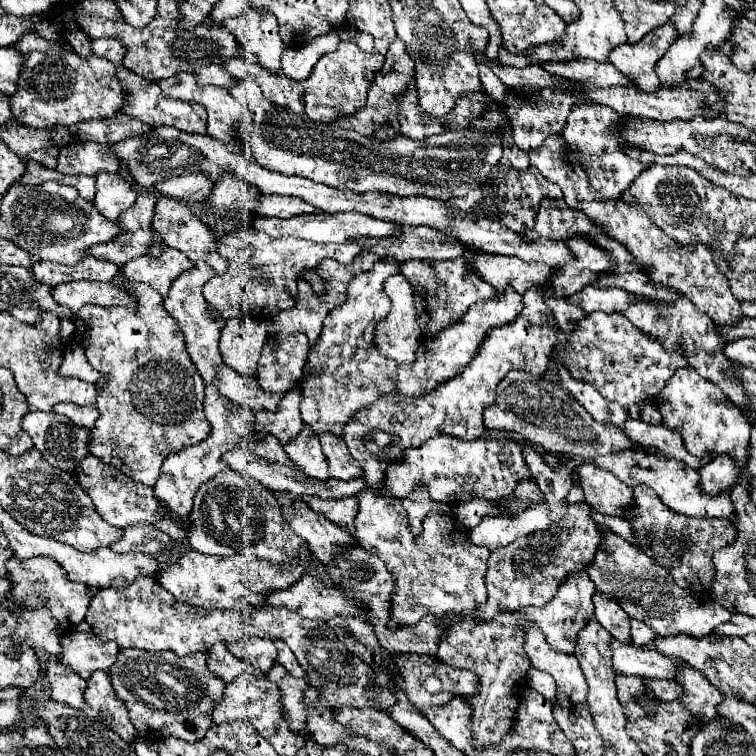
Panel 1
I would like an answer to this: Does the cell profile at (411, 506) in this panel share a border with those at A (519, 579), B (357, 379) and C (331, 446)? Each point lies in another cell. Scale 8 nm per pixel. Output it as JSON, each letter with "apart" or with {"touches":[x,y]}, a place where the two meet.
{"A":"apart","B":"apart","C":"apart"}

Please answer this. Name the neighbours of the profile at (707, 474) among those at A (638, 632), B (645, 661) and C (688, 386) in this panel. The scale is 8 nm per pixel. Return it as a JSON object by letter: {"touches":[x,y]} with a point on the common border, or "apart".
{"A":"apart","B":"apart","C":{"touches":[729,458]}}

